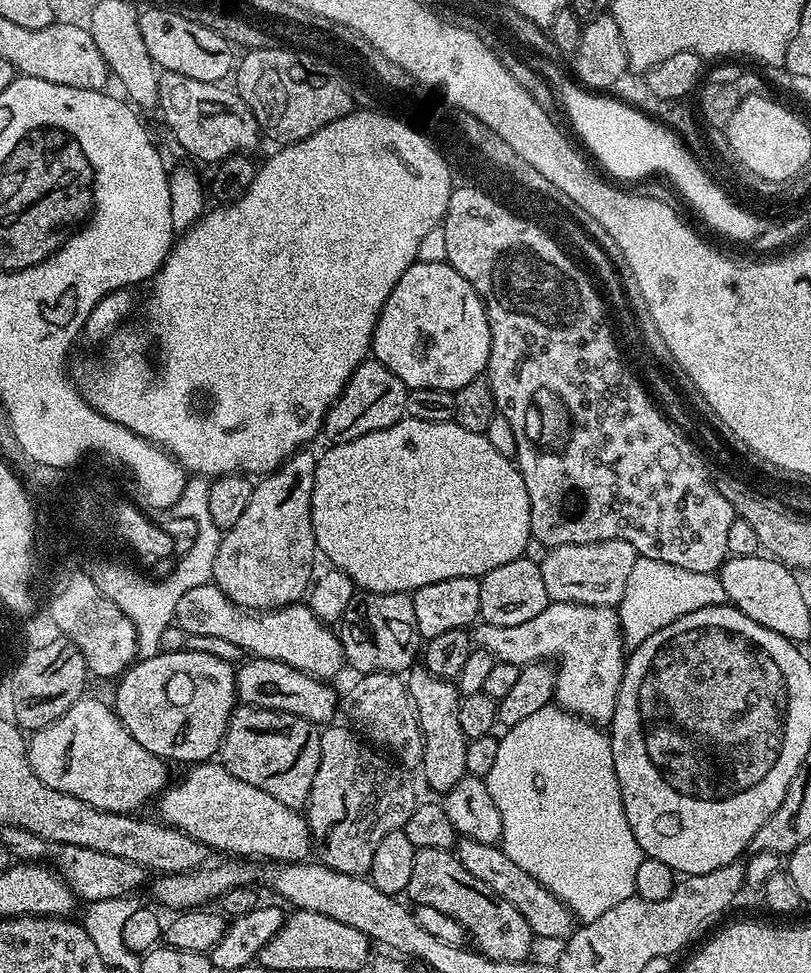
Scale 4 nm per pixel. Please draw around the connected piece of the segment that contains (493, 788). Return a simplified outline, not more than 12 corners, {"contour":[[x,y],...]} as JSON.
{"contour":[[559,706],[505,731],[500,844],[587,922],[636,895],[612,742]]}

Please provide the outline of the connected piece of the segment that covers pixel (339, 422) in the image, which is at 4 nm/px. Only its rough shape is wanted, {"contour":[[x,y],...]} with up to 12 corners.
{"contour":[[375,358],[324,415],[329,445],[405,419],[408,387]]}

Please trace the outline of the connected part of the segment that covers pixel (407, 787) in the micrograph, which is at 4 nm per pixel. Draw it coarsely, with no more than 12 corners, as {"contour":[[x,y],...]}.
{"contour":[[351,727],[320,734],[306,819],[319,863],[364,876],[418,805]]}

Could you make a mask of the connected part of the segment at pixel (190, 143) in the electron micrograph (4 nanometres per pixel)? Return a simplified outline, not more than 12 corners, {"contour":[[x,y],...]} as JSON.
{"contour":[[160,72],[172,136],[204,164],[262,133],[231,87]]}

